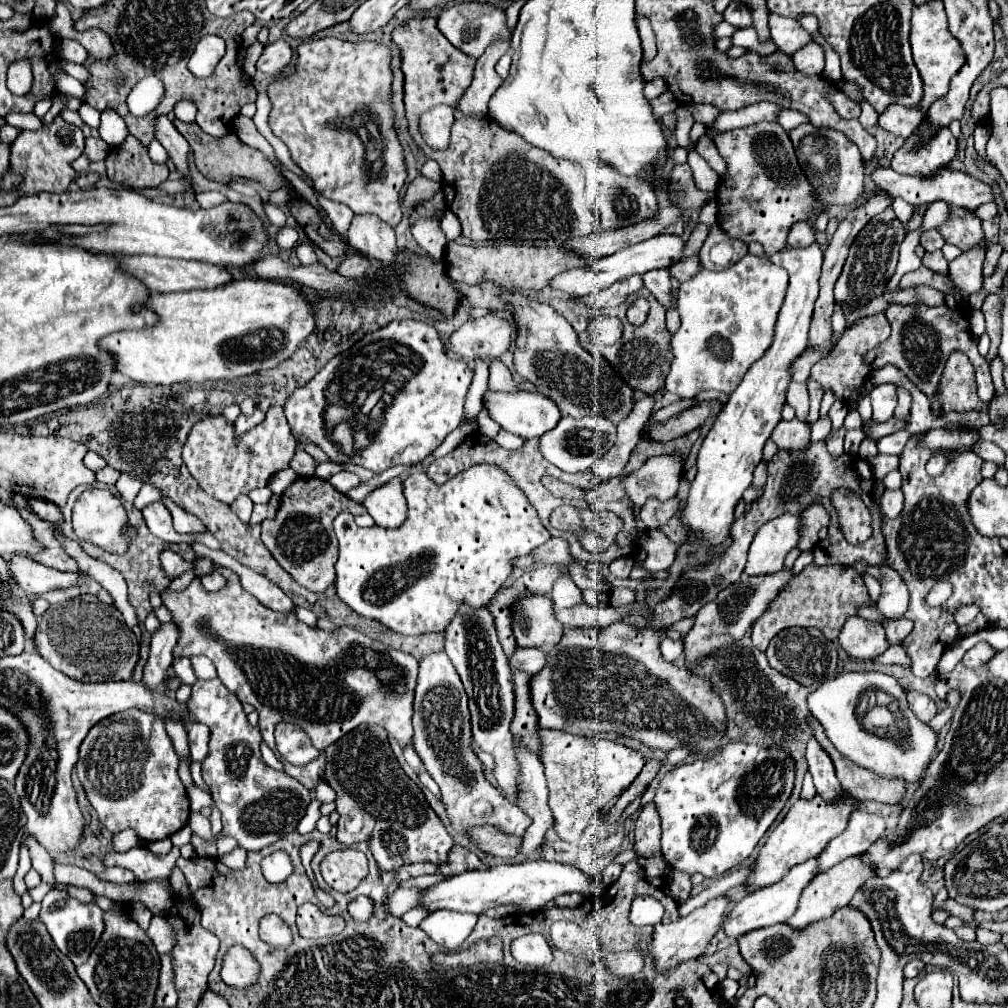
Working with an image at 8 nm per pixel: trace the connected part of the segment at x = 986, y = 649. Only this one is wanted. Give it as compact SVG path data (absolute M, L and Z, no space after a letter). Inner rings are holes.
M980 641L980 643L976 643L972 649L968 649L968 651L966 651L966 655L962 657L962 665L972 667L972 669L982 667L984 663L988 663L988 661L992 659L992 655L994 655L994 653L996 653L996 651L990 647L990 643Z

